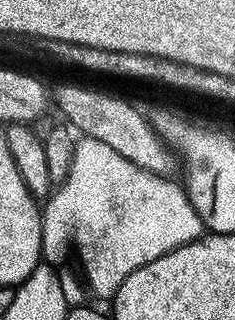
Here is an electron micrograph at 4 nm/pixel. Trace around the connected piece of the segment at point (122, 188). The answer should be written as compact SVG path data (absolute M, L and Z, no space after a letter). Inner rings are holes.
M91 147L91 151L95 155L83 163L91 171L83 171L83 179L79 179L79 171L68 171L68 175L75 175L75 179L66 180L75 183L75 219L67 219L67 223L75 223L73 252L79 258L88 289L97 298L110 300L133 269L193 242L205 228L178 182L170 183L170 178L141 169L121 157L117 149L107 151L107 155L99 155L99 147ZM79 183L83 183L83 191L79 191ZM79 207L83 207L83 219L79 219Z

